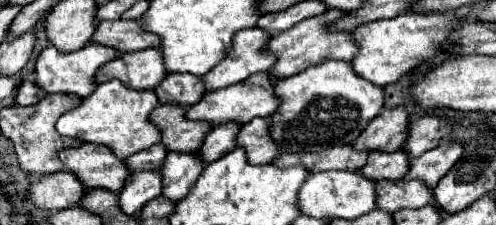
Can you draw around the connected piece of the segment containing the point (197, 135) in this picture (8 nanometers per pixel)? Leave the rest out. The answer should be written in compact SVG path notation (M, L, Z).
M159 105L153 109L153 121L161 125L163 143L171 151L197 151L205 141L205 133L211 131L211 125L205 121L187 119L185 105Z

